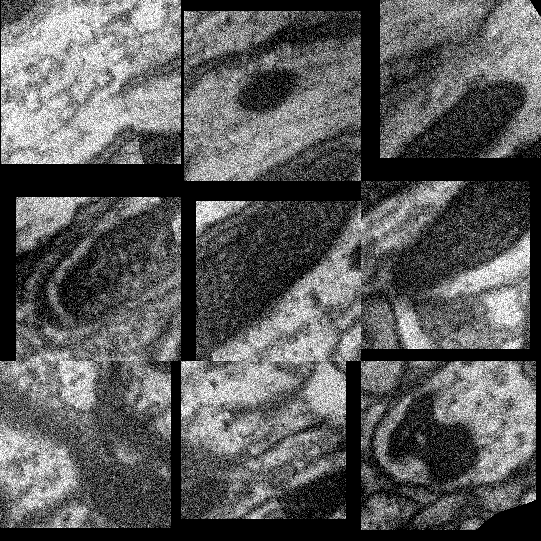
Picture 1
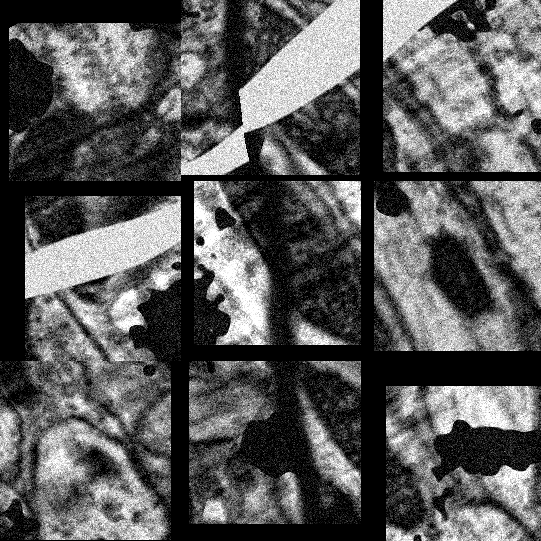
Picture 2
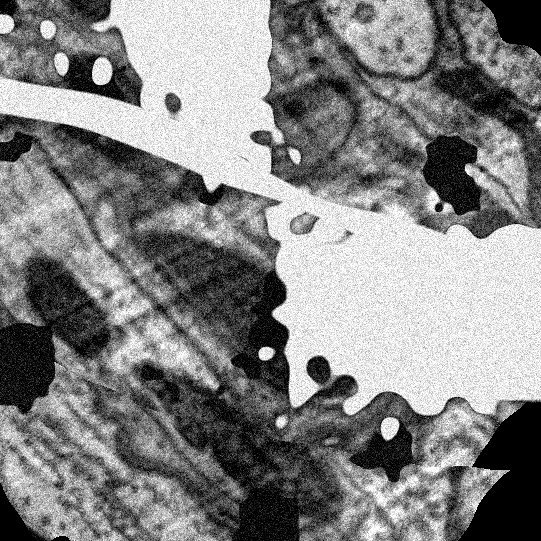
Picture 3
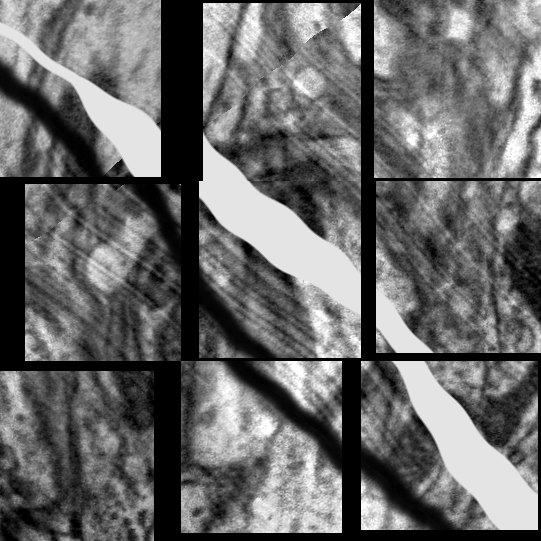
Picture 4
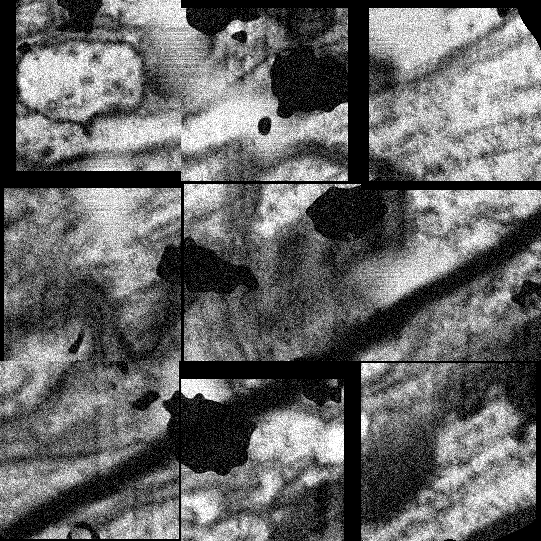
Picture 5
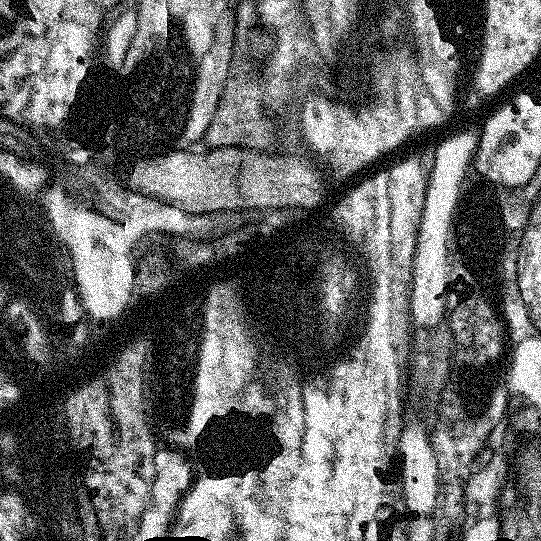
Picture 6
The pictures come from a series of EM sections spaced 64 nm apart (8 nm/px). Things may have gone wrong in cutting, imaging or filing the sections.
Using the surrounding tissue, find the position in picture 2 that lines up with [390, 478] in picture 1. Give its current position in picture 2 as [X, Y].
[33, 434]

